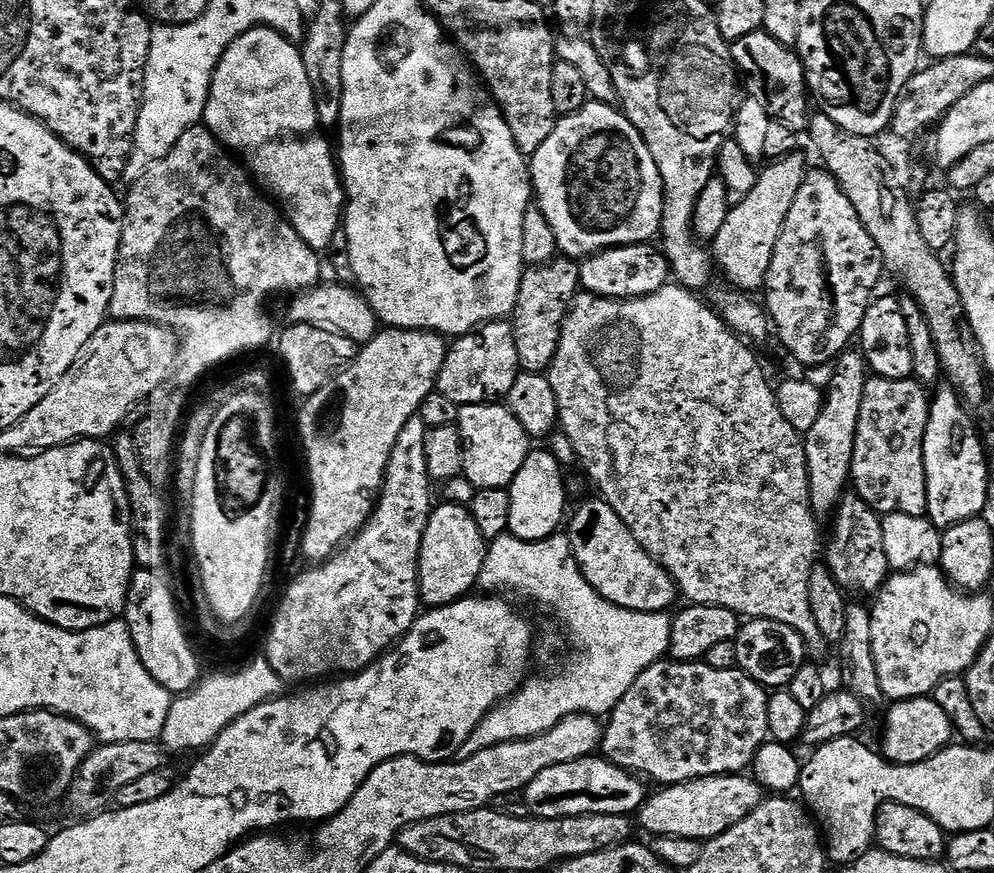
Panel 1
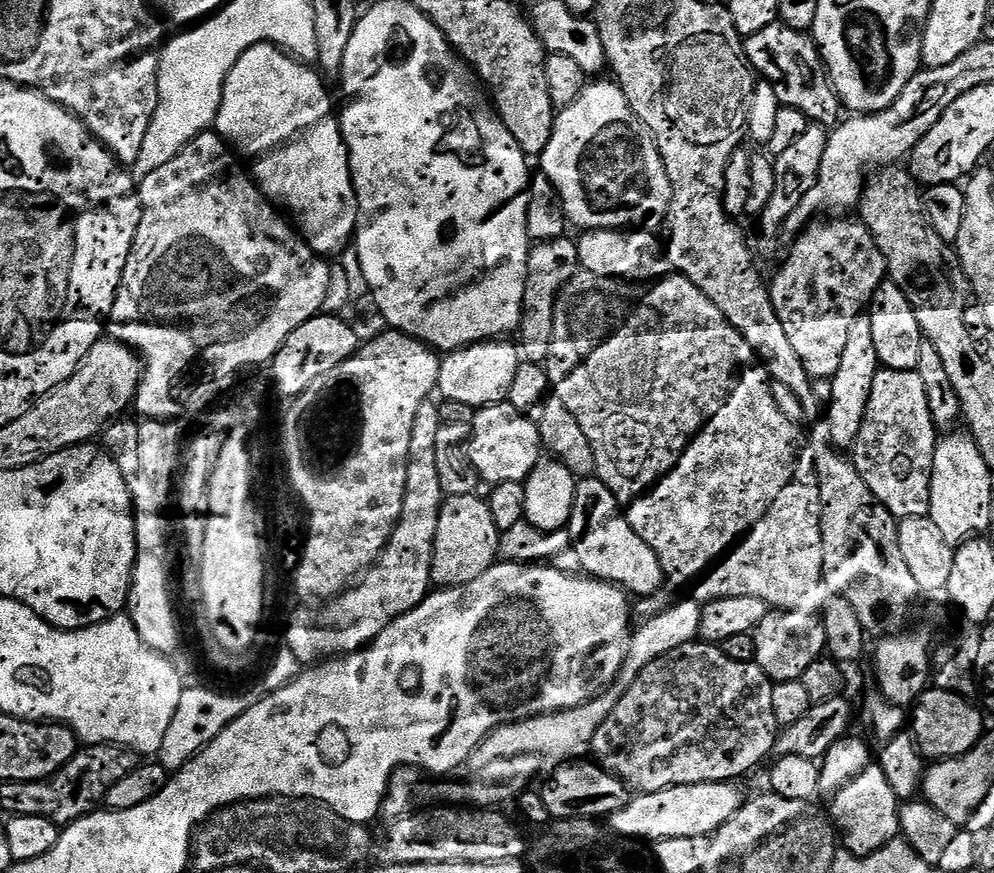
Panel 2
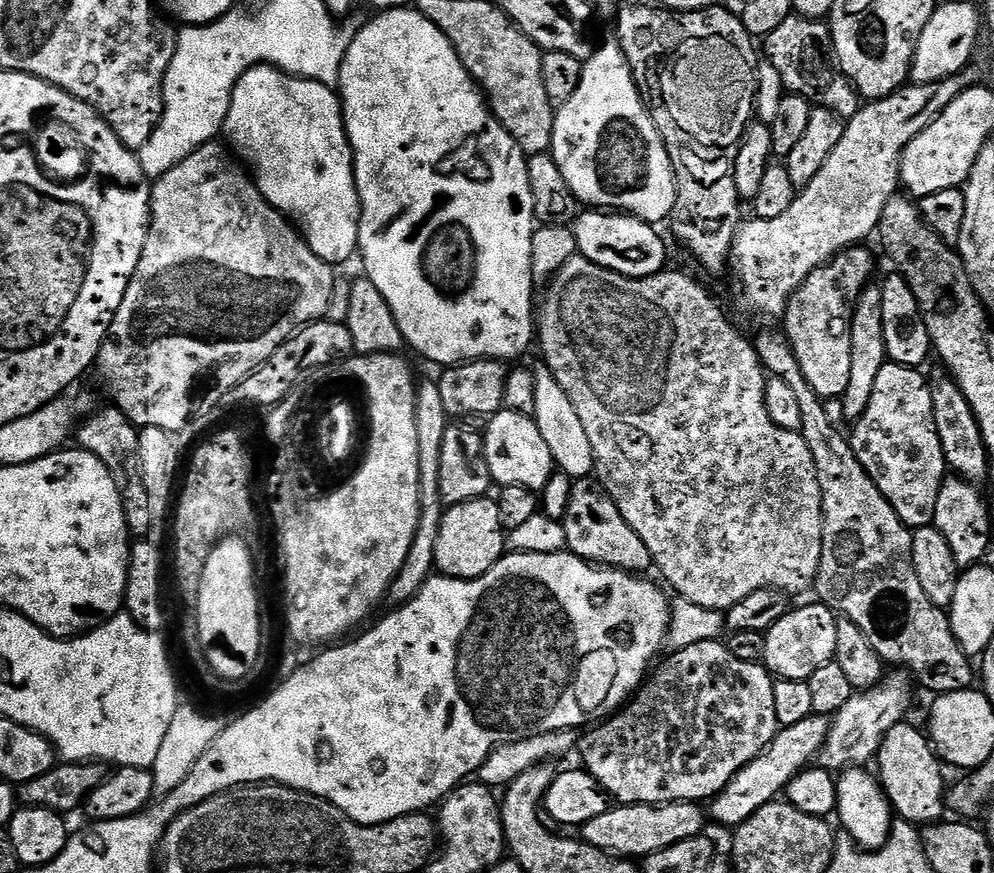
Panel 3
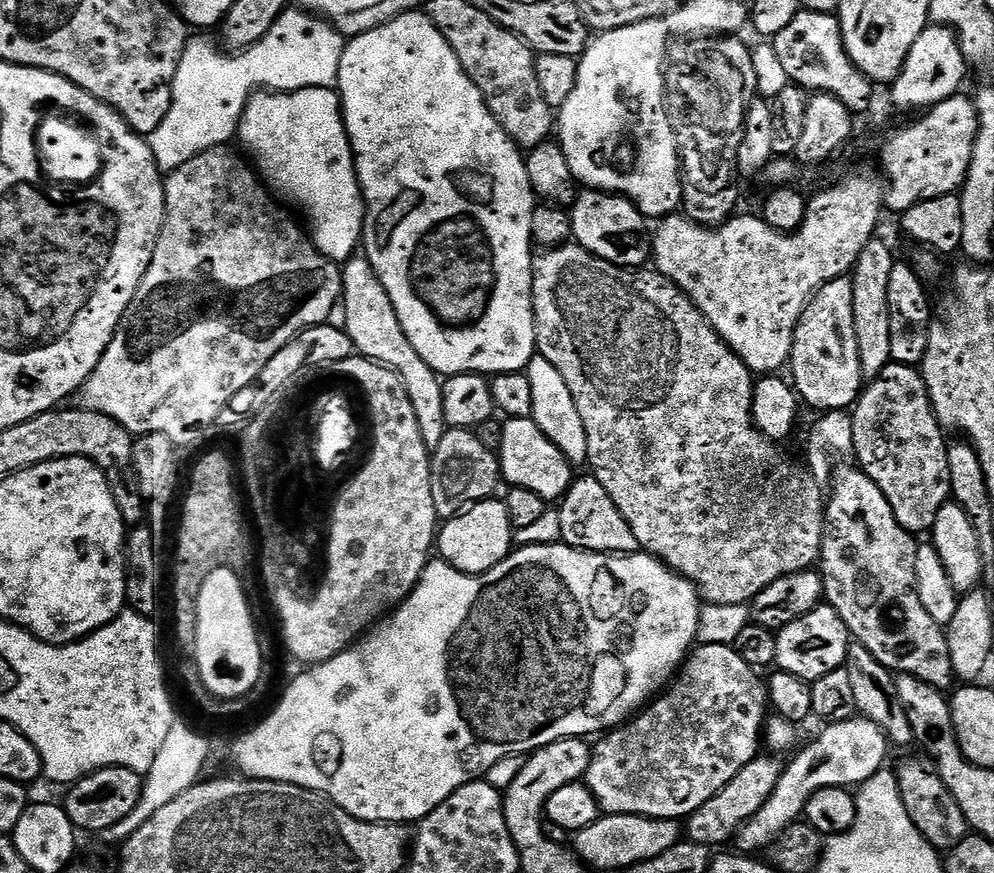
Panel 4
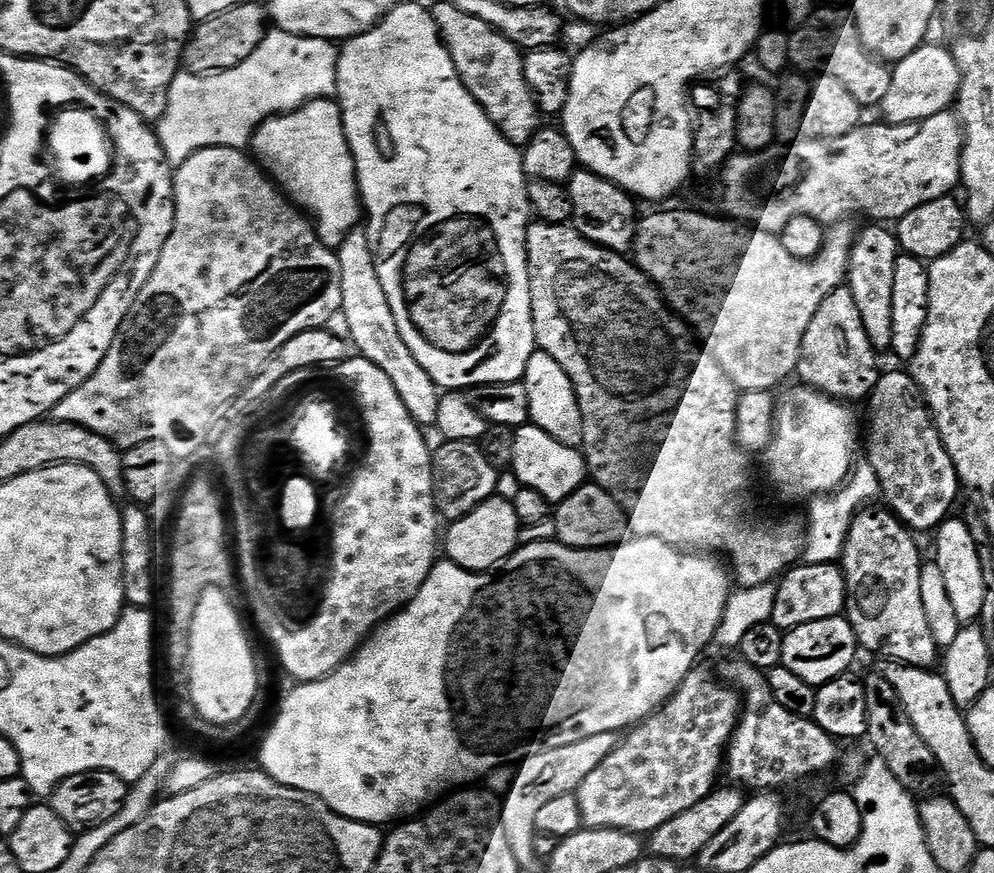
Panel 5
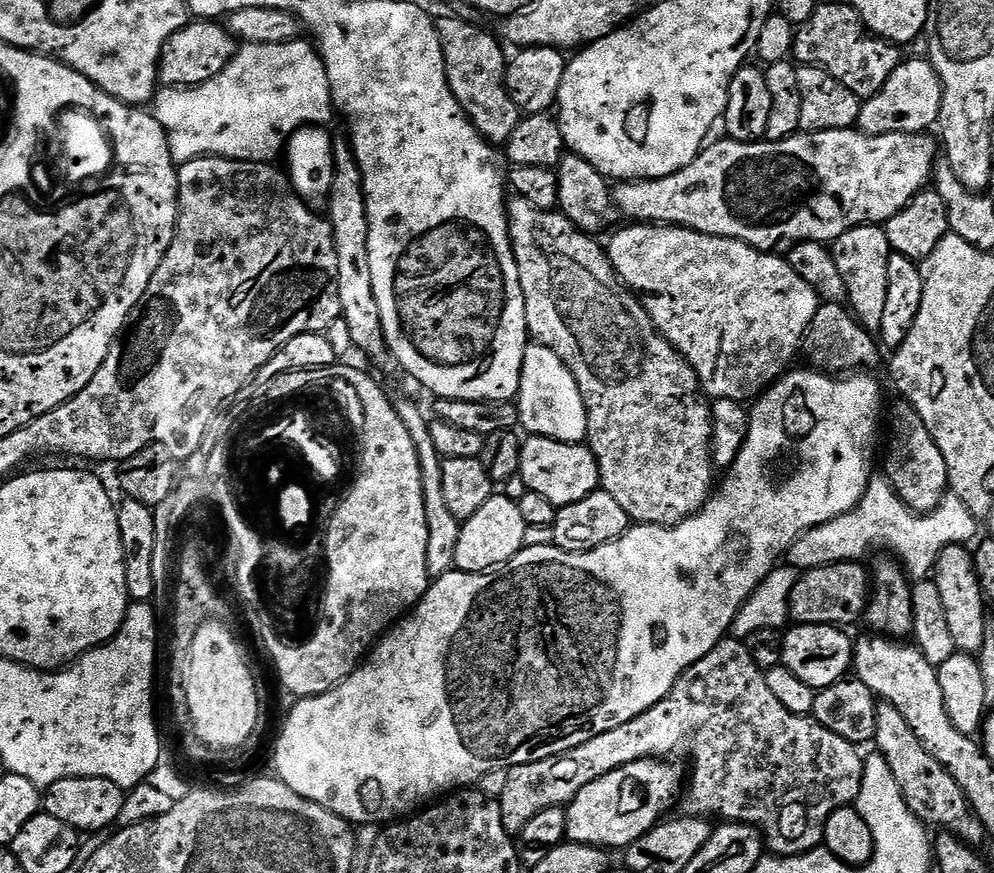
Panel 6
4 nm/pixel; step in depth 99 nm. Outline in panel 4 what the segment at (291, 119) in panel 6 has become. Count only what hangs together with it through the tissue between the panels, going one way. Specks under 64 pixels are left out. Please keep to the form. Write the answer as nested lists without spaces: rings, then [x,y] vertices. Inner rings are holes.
[[[296,6],[280,15],[266,38],[239,54],[216,49],[208,40],[189,39],[174,74],[170,110],[162,118],[162,126],[150,137],[161,173],[178,170],[190,158],[227,145],[228,139],[237,135],[240,115],[257,90],[297,92],[303,88],[336,88],[345,47],[345,37],[337,28]]]

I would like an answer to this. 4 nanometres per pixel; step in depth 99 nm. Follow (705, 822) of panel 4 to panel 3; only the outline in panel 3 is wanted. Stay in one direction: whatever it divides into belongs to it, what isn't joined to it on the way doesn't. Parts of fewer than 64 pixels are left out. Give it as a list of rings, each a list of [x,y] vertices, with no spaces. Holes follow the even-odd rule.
[[[811,715],[802,718],[802,722],[794,722],[794,726],[783,726],[776,736],[768,743],[764,751],[754,757],[746,766],[742,766],[742,770],[738,770],[738,774],[734,774],[734,778],[730,778],[730,782],[712,797],[710,801],[710,816],[717,820],[720,824],[725,824],[728,830],[735,830],[748,816],[754,813],[767,803],[775,801],[787,789],[789,780],[798,772],[804,771],[805,767],[811,765],[813,761],[820,755],[820,748],[826,742],[828,731],[832,729],[832,721],[829,717]]]

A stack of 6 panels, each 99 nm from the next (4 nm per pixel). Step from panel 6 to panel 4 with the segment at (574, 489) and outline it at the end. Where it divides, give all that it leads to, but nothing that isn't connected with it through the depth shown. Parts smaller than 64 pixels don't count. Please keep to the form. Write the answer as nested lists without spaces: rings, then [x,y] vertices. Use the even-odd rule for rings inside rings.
[[[511,418],[503,421],[501,430],[501,446],[498,451],[500,462],[500,475],[513,488],[534,490],[534,494],[541,496],[546,502],[559,501],[568,493],[574,479],[573,465],[567,458],[542,434],[536,421],[514,420]]]

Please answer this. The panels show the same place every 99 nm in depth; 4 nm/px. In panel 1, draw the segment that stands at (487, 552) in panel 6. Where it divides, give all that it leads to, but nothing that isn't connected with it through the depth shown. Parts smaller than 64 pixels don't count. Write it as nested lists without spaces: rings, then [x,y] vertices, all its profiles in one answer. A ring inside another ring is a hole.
[[[441,503],[433,507],[428,517],[420,547],[420,598],[429,609],[462,600],[477,587],[486,551],[484,535],[471,511],[460,503]]]

